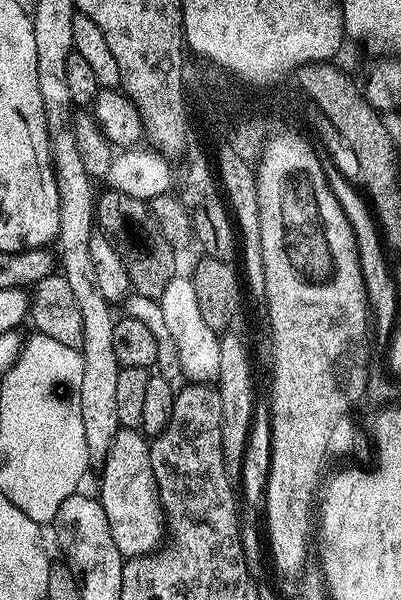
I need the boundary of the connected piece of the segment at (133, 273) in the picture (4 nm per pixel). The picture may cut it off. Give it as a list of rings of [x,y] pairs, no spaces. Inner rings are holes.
[[[104,189],[104,192],[99,192],[96,200],[94,219],[99,230],[122,257],[131,290],[142,297],[159,301],[162,293],[166,293],[166,285],[170,285],[172,276],[177,274],[178,255],[172,250],[166,237],[162,237],[147,202],[138,197],[130,197],[130,193]]]

